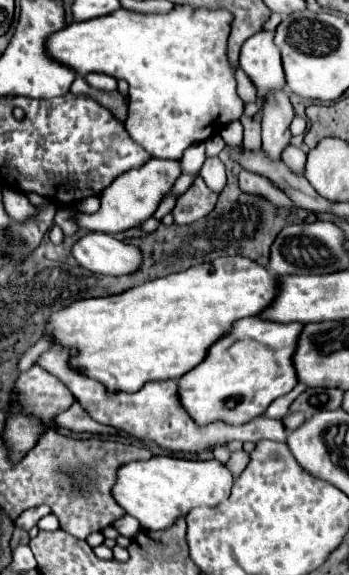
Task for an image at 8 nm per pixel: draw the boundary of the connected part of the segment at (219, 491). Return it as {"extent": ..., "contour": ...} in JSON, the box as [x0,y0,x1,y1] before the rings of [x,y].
{"extent":[112,455,232,531],"contour":[[[158,455],[150,457],[148,461],[130,461],[122,465],[116,473],[112,495],[128,515],[140,521],[142,527],[158,531],[170,527],[176,521],[176,517],[186,515],[194,507],[218,505],[224,497],[230,495],[232,483],[232,473],[216,459],[190,461]]]}

